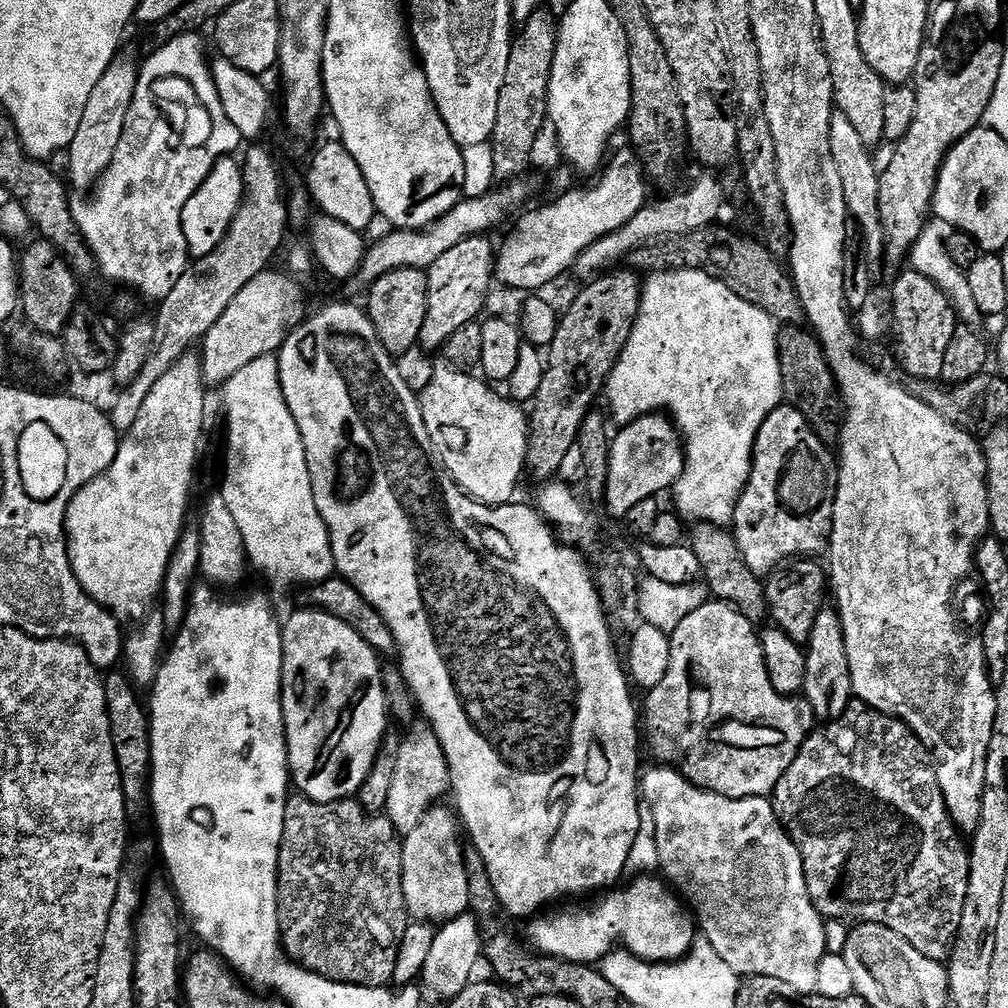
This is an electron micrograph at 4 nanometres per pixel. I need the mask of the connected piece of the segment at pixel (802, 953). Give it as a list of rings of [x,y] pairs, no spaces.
[[[655,766],[643,773],[642,776],[642,800],[652,811],[652,824],[656,827],[656,856],[660,859],[660,868],[663,879],[683,899],[687,907],[694,913],[698,921],[698,928],[702,935],[709,940],[710,946],[718,952],[723,962],[728,967],[744,978],[763,978],[765,981],[781,980],[784,984],[789,984],[792,988],[797,988],[800,992],[817,991],[816,979],[819,978],[820,960],[829,951],[828,936],[824,933],[826,920],[820,915],[819,911],[811,902],[810,894],[807,892],[806,878],[804,877],[803,858],[800,856],[796,844],[780,824],[779,818],[773,808],[773,801],[767,796],[746,797],[741,800],[731,800],[723,797],[722,794],[707,792],[706,789],[700,789],[692,785],[690,781],[680,774],[677,769],[667,766]]]

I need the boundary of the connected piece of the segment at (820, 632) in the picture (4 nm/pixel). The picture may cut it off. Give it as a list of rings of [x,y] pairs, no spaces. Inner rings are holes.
[[[830,608],[821,609],[815,620],[811,638],[806,644],[806,679],[804,694],[822,722],[841,719],[852,702],[854,693],[849,672],[849,659],[846,658],[844,632],[841,630],[839,613]]]

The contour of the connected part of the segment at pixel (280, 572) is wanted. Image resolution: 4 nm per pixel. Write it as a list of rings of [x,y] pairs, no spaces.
[[[275,355],[255,358],[248,366],[238,370],[228,379],[232,384],[232,433],[226,436],[228,461],[224,464],[224,489],[222,495],[235,522],[240,520],[238,529],[248,541],[247,559],[268,579],[276,592],[288,592],[299,584],[311,586],[329,579],[336,572],[331,535],[323,521],[319,506],[314,502],[316,487],[310,482],[310,470],[306,458],[306,446],[290,414],[290,406],[280,385],[280,362]]]

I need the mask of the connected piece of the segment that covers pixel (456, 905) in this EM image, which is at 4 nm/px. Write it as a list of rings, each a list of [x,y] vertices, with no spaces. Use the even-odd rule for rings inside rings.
[[[433,806],[418,826],[403,837],[404,897],[409,917],[416,922],[445,922],[469,911],[472,888],[468,885],[468,868],[460,849],[458,820],[453,809]]]

